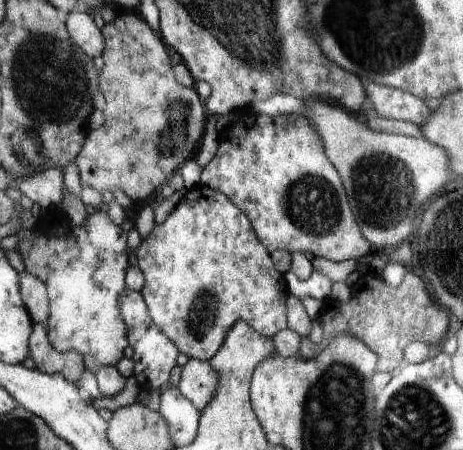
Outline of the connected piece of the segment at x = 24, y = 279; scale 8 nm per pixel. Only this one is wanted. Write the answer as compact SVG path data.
M29 272L18 274L20 294L30 318L33 323L44 325L47 329L50 301L45 284Z

